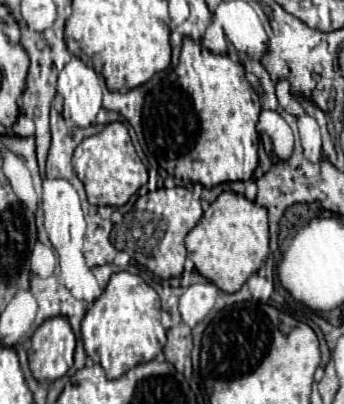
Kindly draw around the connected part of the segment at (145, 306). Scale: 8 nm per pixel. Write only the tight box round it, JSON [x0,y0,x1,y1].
[81,271,167,379]

